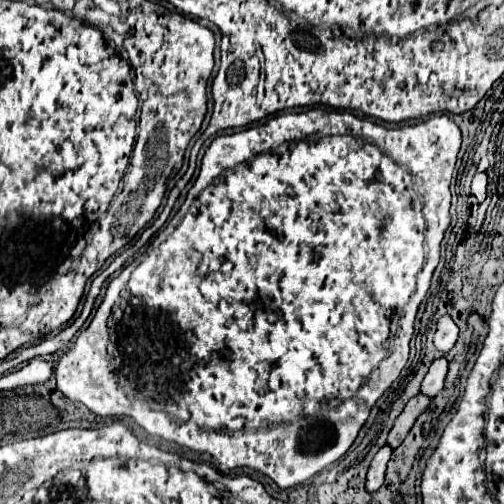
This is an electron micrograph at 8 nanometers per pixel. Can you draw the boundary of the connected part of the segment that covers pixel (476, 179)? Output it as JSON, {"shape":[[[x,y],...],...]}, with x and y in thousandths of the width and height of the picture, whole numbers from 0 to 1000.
{"shape":[[[946,341],[938,349],[938,361],[935,361],[935,385],[946,393],[946,401],[962,397],[962,369],[966,369],[966,345],[962,341]]]}

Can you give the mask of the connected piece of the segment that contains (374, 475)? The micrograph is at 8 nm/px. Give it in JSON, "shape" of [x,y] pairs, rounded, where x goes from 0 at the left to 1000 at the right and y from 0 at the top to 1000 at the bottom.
{"shape":[[[760,885],[760,889],[744,901],[744,909],[740,909],[736,925],[732,925],[732,937],[728,937],[728,952],[724,952],[724,972],[728,972],[728,976],[748,976],[748,972],[760,964],[764,929],[768,929],[768,917],[772,917],[772,909],[776,909],[776,897],[780,897],[776,889]]]}

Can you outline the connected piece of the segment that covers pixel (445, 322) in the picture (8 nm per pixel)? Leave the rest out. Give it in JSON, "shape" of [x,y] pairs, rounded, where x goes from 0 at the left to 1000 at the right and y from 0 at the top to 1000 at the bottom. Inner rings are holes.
{"shape":[[[895,627],[871,631],[871,639],[867,639],[867,659],[863,659],[863,667],[859,667],[863,690],[875,694],[875,698],[891,698],[891,694],[903,687],[903,679],[907,679],[907,663],[911,663],[911,651],[907,651],[907,643],[895,635]]]}

